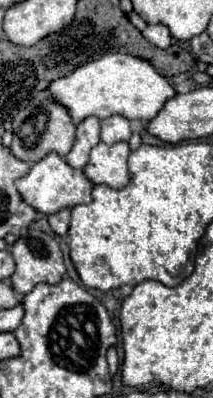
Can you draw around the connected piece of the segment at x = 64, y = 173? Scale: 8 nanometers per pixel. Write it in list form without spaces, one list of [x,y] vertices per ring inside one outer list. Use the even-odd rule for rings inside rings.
[[[50,152],[48,156],[38,160],[26,176],[16,180],[16,188],[20,190],[26,204],[30,204],[32,208],[48,216],[48,214],[58,212],[60,208],[74,208],[78,204],[90,204],[94,182],[82,170],[72,168],[62,156],[58,156],[56,152]]]

